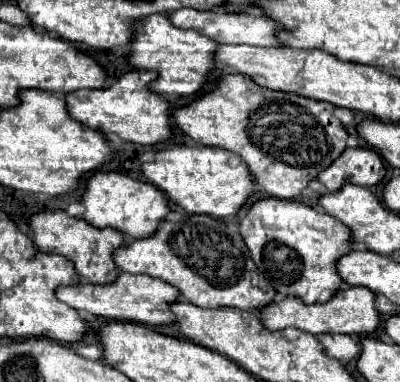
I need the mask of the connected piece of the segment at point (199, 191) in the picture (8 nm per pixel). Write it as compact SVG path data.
M171 145L157 151L153 163L143 163L141 167L143 175L187 213L211 215L215 219L237 215L255 191L247 163L239 155L217 147Z

